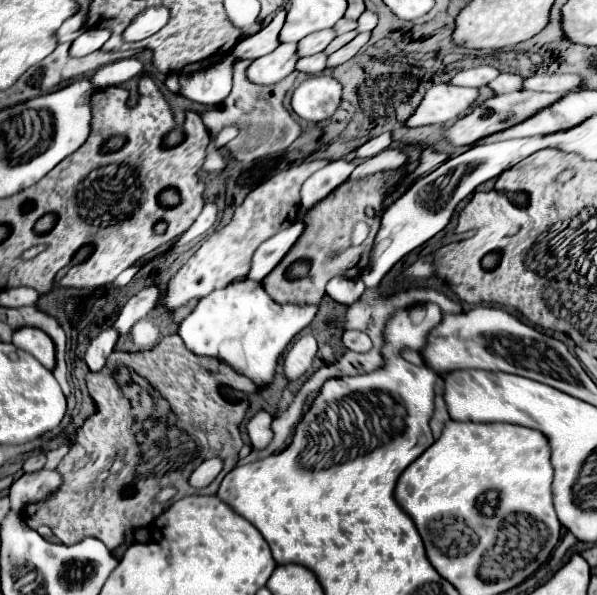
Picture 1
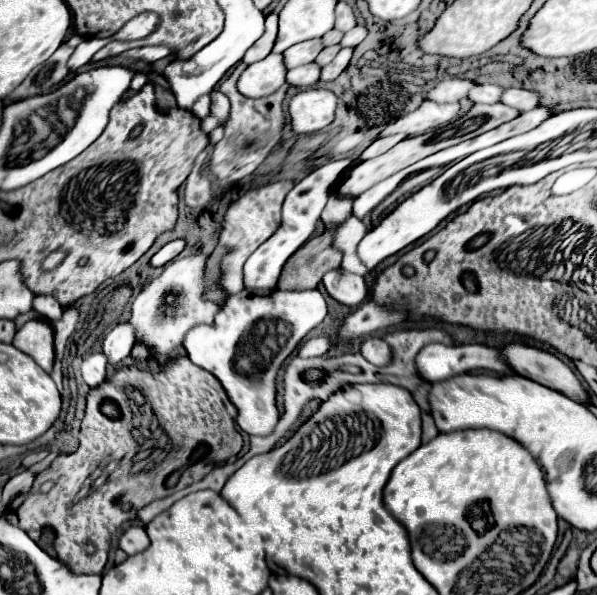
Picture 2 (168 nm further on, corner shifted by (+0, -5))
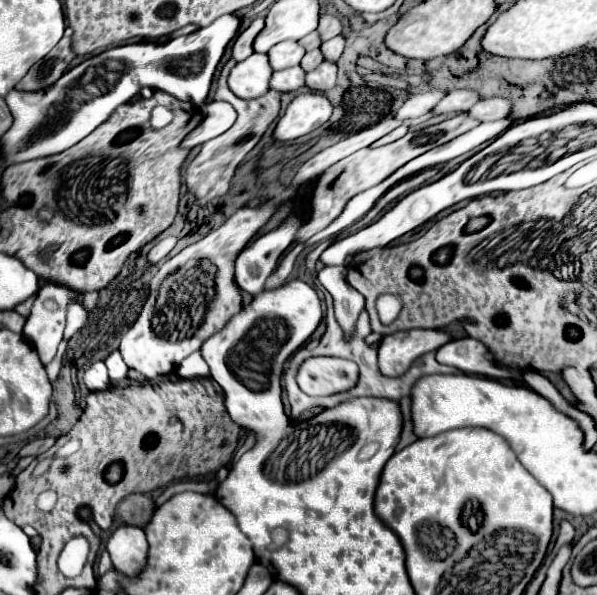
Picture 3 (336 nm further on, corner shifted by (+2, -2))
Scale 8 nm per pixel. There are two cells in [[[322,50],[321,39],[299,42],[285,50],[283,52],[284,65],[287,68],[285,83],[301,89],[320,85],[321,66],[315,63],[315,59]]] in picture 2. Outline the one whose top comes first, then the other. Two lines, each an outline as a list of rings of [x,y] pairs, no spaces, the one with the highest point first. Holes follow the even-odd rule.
[[[310,39],[290,46],[283,52],[284,65],[287,69],[315,62],[316,56],[323,50],[321,39]]]
[[[315,62],[287,69],[285,83],[290,84],[290,87],[301,89],[310,88],[310,86],[316,86],[316,84],[320,85],[320,72],[321,66],[318,66],[318,63]]]

